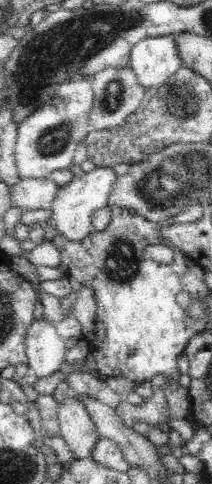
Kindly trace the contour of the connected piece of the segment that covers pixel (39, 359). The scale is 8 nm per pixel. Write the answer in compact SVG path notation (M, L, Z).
M44 318L32 322L25 336L25 353L30 372L46 378L54 374L65 362L65 342L56 330L56 324Z

